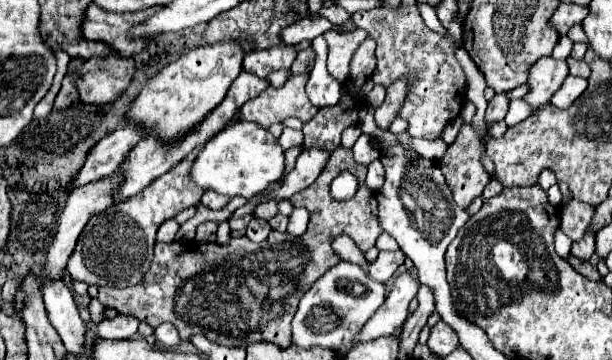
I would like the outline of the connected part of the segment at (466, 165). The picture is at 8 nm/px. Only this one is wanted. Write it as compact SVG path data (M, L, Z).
M463 124L457 138L455 138L455 142L451 146L447 146L445 156L441 160L437 160L437 168L441 168L443 176L447 178L447 186L451 188L453 200L459 208L467 208L473 198L481 196L483 188L491 180L485 166L483 166L483 162L481 162L483 154L485 154L485 144L479 140L479 136L475 134L475 130L469 124Z

